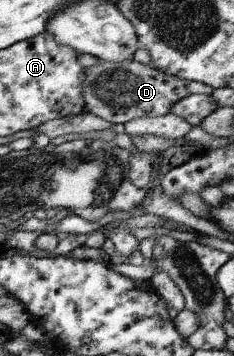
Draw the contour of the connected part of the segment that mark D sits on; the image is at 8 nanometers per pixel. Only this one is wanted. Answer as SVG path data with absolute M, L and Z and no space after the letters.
M133 59L112 62L101 60L83 70L82 96L84 111L105 120L108 126L120 128L125 122L142 117L161 117L172 105L188 95L185 81L164 74Z

